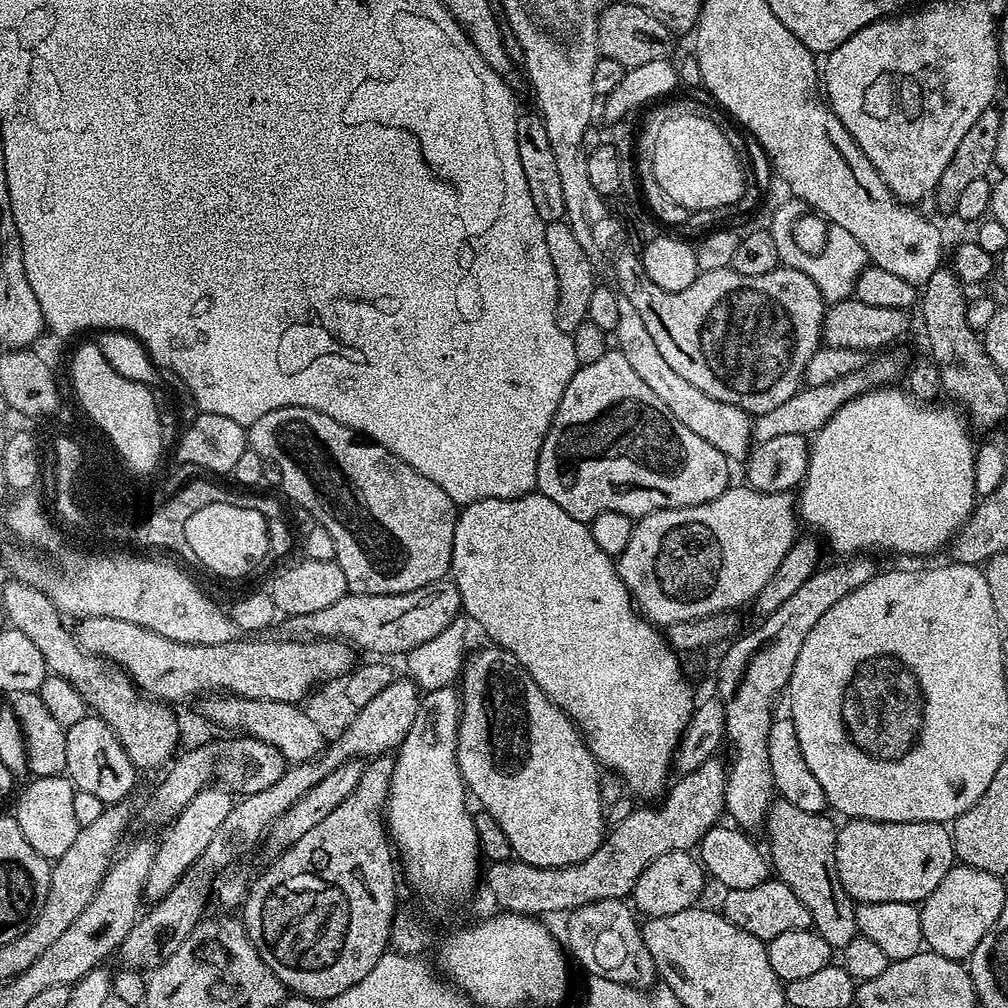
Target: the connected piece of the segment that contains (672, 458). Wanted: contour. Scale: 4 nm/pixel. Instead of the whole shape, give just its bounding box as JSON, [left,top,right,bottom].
[536,350,730,522]

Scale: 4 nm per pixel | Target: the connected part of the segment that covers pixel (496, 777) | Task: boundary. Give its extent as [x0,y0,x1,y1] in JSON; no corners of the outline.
[456,646,606,868]

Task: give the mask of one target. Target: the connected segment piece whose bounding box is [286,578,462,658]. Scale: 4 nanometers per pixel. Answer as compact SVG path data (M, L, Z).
M445 578L430 582L430 586L418 586L418 590L410 590L406 594L343 596L334 602L334 606L326 606L326 610L287 617L287 635L294 640L339 640L357 649L360 647L372 652L368 654L392 658L388 656L396 656L399 652L410 653L424 642L437 637L461 612L458 586L451 579Z

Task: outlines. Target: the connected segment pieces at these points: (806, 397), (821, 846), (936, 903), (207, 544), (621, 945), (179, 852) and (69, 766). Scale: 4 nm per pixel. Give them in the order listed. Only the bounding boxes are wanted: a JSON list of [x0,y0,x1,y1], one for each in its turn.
[[752,354,896,442],[766,798,858,950],[920,866,1006,961],[185,500,270,580],[566,900,658,990],[144,786,234,902],[66,714,138,806]]

